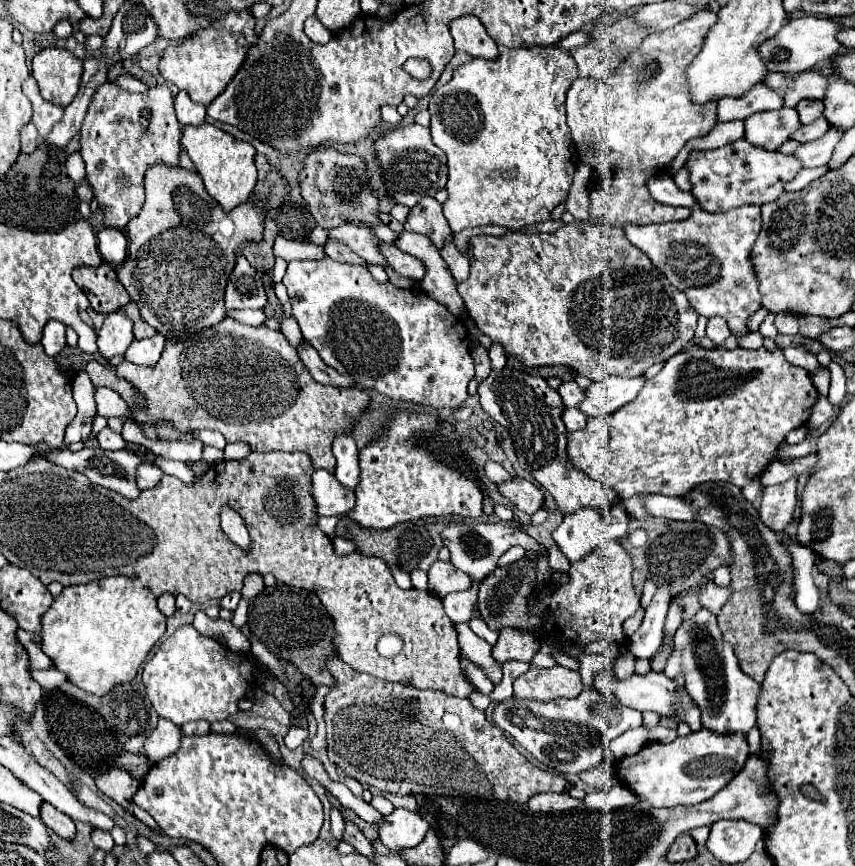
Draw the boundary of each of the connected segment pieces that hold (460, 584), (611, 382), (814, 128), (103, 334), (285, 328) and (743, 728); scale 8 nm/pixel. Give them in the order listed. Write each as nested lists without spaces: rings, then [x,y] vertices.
[[[436,560],[428,570],[428,590],[440,598],[450,592],[460,592],[470,588],[470,578],[462,574],[452,562]]]
[[[608,376],[600,382],[592,382],[586,388],[586,400],[578,406],[586,416],[606,416],[620,406],[632,402],[642,390],[646,378],[636,376]]]
[[[818,118],[818,120],[814,120],[812,124],[802,126],[802,130],[798,130],[798,132],[794,134],[794,140],[798,140],[798,142],[818,140],[818,138],[822,138],[822,136],[828,132],[828,128],[830,128],[828,120],[826,120],[826,118]]]
[[[116,310],[106,316],[102,328],[98,330],[98,350],[104,358],[114,358],[124,354],[130,342],[134,340],[132,334],[132,320],[124,314],[124,310]]]
[[[290,316],[280,318],[280,332],[286,334],[286,338],[288,338],[288,342],[290,342],[292,346],[296,346],[296,344],[302,340],[302,334],[300,334],[300,330],[298,330],[298,324],[296,324],[294,318],[290,318]]]
[[[700,608],[692,618],[684,620],[674,634],[674,652],[668,658],[664,674],[674,680],[682,674],[686,692],[702,710],[702,724],[714,732],[742,732],[746,734],[756,724],[756,702],[760,684],[740,670],[738,658],[730,644],[722,638],[717,617]]]

